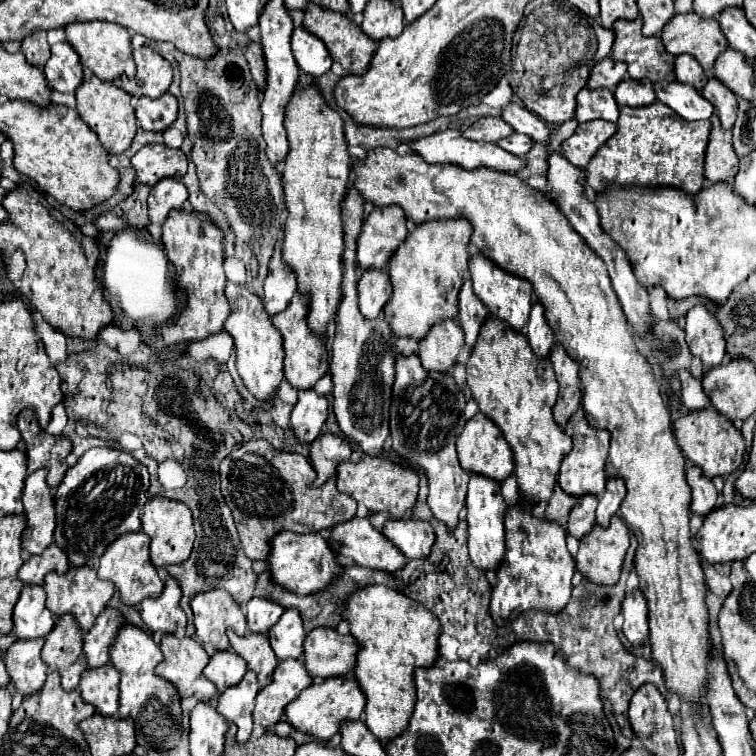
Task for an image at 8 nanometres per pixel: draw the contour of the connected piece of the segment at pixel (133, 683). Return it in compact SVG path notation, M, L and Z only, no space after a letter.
M124 625L120 629L116 645L110 649L110 663L118 667L122 679L120 679L120 717L130 717L136 727L136 743L140 747L146 747L146 751L158 751L166 753L178 747L182 737L182 709L180 709L180 695L176 687L158 677L154 673L154 667L164 659L160 647L152 641L152 637L134 627Z

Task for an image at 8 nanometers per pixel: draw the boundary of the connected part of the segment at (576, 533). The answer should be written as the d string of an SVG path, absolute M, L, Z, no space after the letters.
M578 499L578 503L572 507L570 517L568 517L568 535L582 539L596 523L596 515L594 515L594 507L590 503L586 503L584 499Z

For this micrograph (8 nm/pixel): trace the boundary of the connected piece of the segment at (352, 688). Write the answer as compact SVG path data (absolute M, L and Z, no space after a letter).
M338 675L334 679L324 679L324 681L312 683L308 689L304 689L286 707L286 717L294 729L326 741L334 733L338 733L342 721L358 721L364 711L364 705L366 705L366 697L364 697L356 677L354 675Z

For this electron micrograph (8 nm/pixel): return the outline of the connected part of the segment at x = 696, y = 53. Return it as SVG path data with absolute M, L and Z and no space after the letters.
M676 13L660 35L666 51L672 55L692 55L706 75L714 71L716 57L728 47L716 19L702 19L696 13Z

